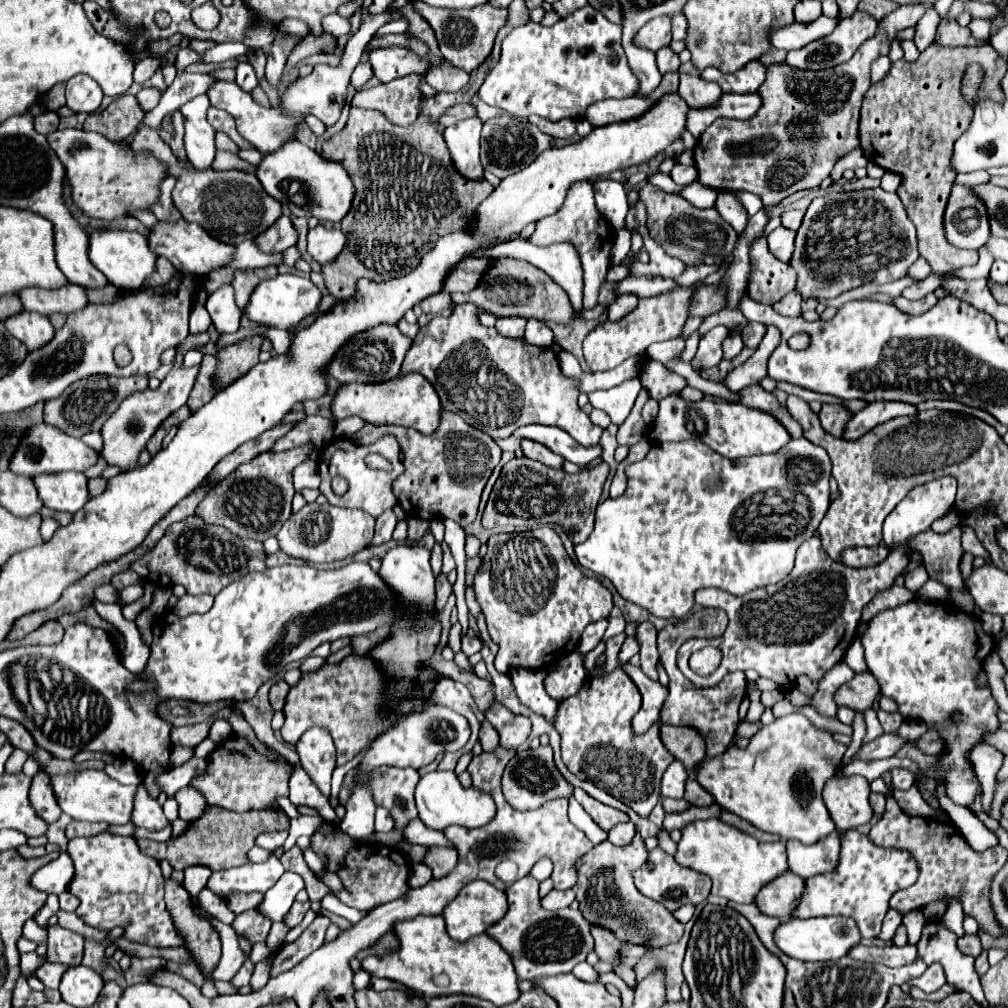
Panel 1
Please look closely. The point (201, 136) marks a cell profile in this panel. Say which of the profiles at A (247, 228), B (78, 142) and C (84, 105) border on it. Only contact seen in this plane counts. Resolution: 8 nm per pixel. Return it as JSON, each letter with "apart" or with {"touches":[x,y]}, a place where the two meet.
{"A":{"touches":[196,167]},"B":"apart","C":"apart"}

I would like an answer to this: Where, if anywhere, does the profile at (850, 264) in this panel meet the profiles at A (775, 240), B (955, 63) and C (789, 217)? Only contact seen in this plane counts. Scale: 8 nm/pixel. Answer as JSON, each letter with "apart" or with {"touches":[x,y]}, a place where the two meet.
{"A":{"touches":[794,247]},"B":{"touches":[912,223]},"C":{"touches":[801,222]}}

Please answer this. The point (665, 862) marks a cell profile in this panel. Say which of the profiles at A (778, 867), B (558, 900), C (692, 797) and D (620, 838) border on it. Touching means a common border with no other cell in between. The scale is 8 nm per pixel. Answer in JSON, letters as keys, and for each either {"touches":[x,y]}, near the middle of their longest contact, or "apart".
{"A":{"touches":[694,871]},"B":"apart","C":"apart","D":"apart"}

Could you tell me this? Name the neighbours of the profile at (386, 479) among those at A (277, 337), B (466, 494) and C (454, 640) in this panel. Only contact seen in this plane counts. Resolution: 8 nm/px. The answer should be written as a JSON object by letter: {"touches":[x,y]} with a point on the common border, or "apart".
{"A":"apart","B":{"touches":[378,439]},"C":"apart"}

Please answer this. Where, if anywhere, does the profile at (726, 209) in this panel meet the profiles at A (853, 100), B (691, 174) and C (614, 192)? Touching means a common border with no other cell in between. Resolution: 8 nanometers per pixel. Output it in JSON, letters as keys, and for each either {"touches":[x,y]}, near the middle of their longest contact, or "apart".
{"A":{"touches":[725,192]},"B":"apart","C":"apart"}

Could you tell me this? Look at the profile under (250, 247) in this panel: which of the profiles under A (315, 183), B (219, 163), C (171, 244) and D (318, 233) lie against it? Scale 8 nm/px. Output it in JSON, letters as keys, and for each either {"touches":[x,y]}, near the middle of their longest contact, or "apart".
{"A":"apart","B":"apart","C":{"touches":[232,254]},"D":"apart"}

